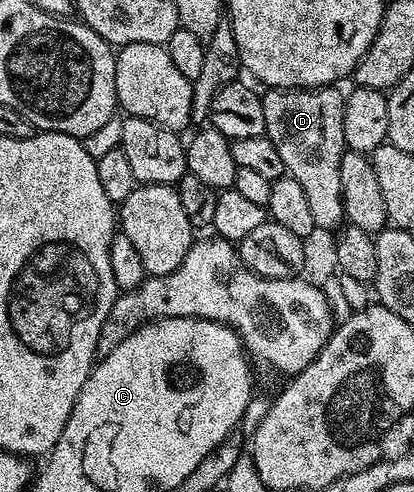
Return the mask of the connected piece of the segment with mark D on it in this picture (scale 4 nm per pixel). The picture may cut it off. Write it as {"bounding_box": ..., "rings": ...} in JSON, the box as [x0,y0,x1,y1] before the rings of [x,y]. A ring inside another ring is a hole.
{"bounding_box":[262,85,347,231],"rings":[[[334,85],[314,88],[271,88],[262,95],[266,138],[277,150],[286,173],[305,191],[320,231],[344,225],[341,156],[347,153],[343,123],[344,91]]]}

